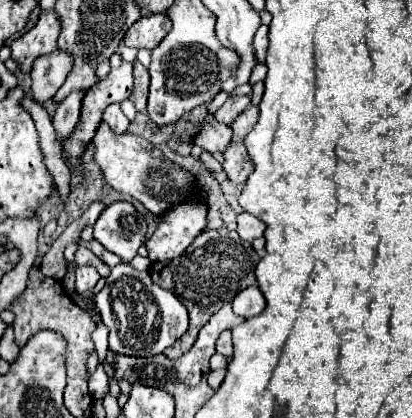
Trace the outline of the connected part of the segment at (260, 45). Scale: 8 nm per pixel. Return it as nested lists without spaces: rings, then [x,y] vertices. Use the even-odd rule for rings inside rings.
[[[261,25],[255,33],[255,51],[257,51],[257,61],[259,63],[265,63],[265,55],[267,55],[267,47],[269,47],[269,37],[267,37],[267,25]]]

